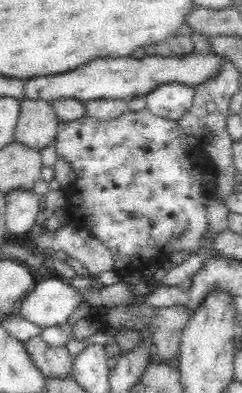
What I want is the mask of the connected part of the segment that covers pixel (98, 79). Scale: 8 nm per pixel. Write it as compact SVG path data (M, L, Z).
M213 52L210 54L188 54L182 58L176 56L148 56L144 58L96 58L69 72L51 76L38 76L26 79L24 97L32 100L50 102L62 97L76 98L87 103L98 98L130 101L136 96L146 96L154 88L169 83L181 83L190 88L202 85L215 78L223 68L224 57Z

